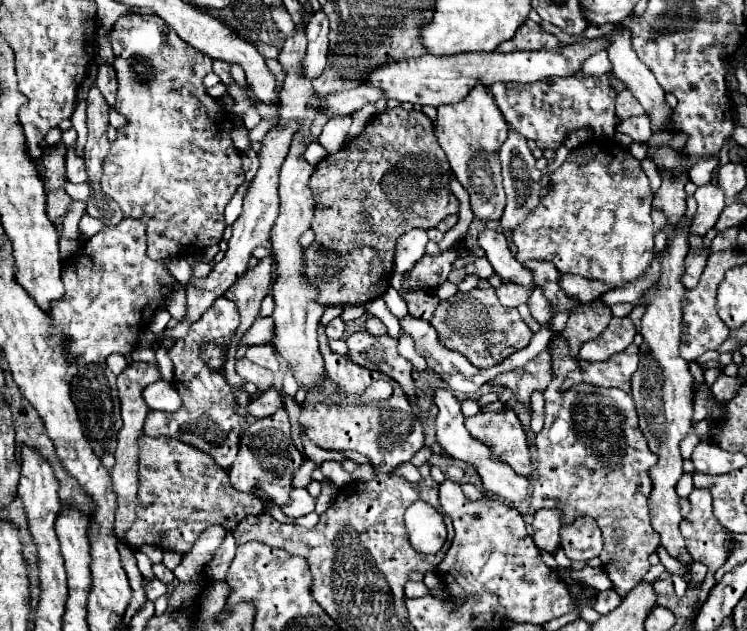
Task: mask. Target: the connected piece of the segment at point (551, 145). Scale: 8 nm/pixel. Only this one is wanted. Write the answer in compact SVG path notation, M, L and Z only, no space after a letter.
M579 71L569 77L549 77L537 83L493 83L497 107L513 131L537 141L539 149L557 149L569 131L591 129L593 139L613 139L617 115L613 111L615 89L609 75L587 77Z

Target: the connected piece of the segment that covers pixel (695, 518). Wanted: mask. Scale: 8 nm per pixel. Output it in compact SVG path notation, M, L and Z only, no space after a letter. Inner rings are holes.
M695 489L695 491L689 495L689 501L691 501L691 505L693 505L693 511L691 511L691 515L689 515L687 519L683 519L683 523L681 523L681 533L683 533L685 541L687 541L687 551L691 553L691 557L693 557L695 561L701 561L701 563L705 563L705 565L709 567L709 573L707 573L703 585L699 587L699 595L697 595L697 597L699 597L699 605L701 605L701 603L707 599L711 587L715 585L713 573L725 563L729 551L725 551L725 541L727 541L725 529L719 527L719 523L713 519L713 513L711 513L711 495L709 495L709 491Z

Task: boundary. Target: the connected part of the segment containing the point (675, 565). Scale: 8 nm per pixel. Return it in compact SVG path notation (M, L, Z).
M659 546L656 549L656 553L658 554L661 563L670 574L677 574L683 578L683 567L681 567L681 564L668 554L664 547Z

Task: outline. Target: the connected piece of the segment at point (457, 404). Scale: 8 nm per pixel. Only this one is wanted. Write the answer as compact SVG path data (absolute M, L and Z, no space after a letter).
M433 389L433 403L437 405L439 413L437 413L437 441L441 443L441 447L453 455L455 459L459 461L465 461L469 465L473 465L477 469L477 473L481 475L481 481L483 481L483 487L499 497L499 499L505 499L509 503L521 503L521 501L527 501L529 499L529 481L527 479L521 479L519 475L515 475L511 471L511 467L503 461L499 461L483 443L475 441L469 431L465 429L463 421L465 421L465 415L461 411L461 401L449 391L449 389Z

